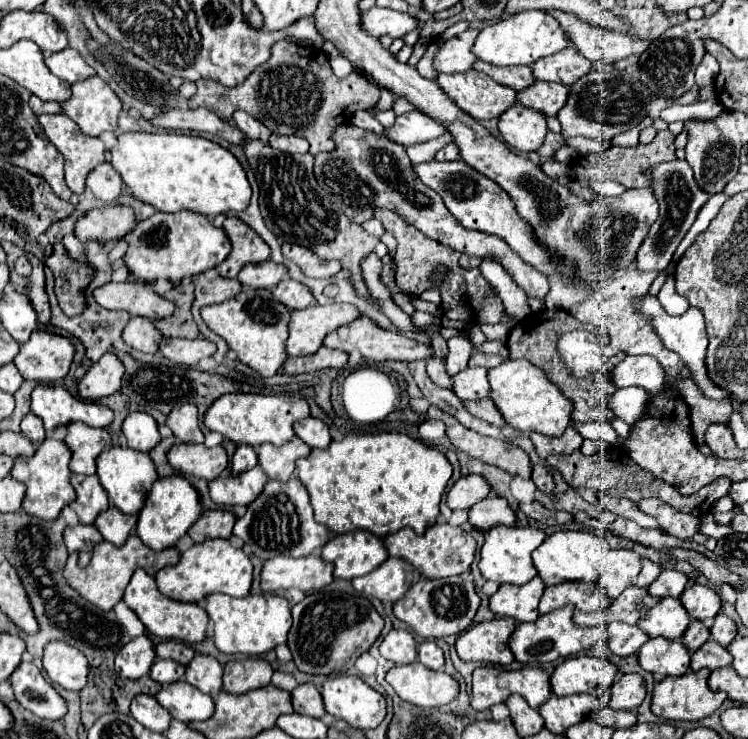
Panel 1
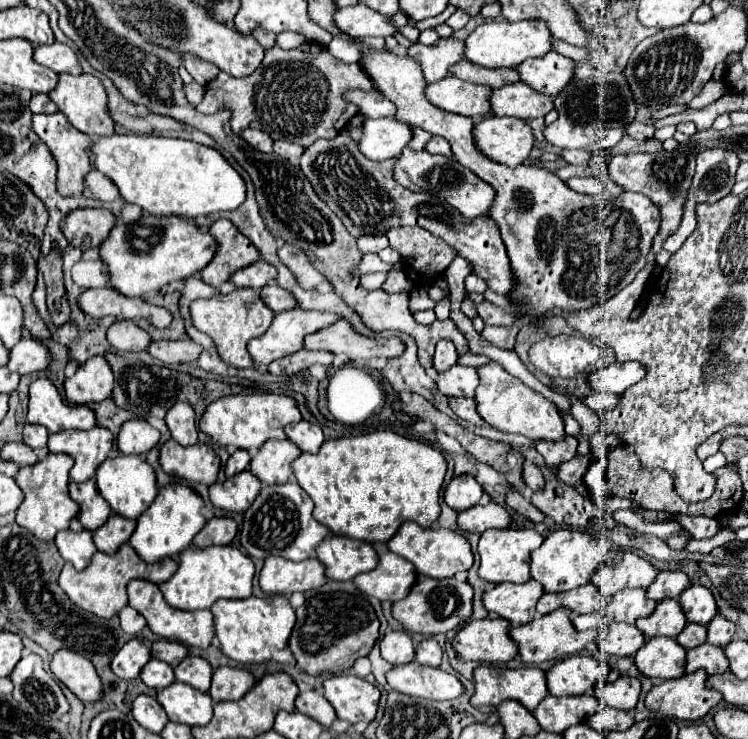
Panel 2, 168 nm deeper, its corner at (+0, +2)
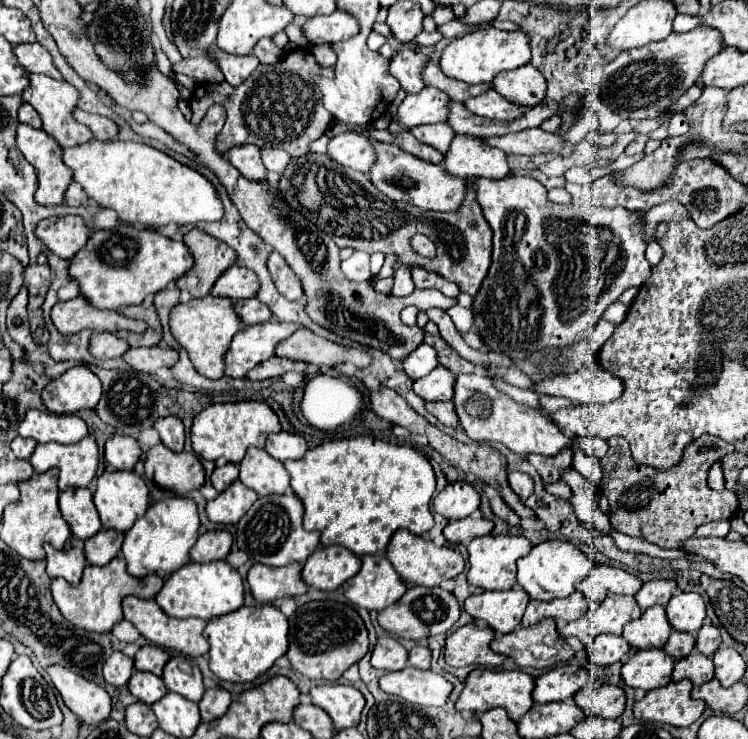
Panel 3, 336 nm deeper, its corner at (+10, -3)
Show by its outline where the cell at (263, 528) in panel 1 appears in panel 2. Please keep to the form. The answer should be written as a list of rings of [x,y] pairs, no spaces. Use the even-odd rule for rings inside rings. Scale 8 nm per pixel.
[[[295,483],[265,485],[253,505],[245,511],[239,541],[251,557],[279,555],[291,561],[303,561],[315,555],[315,547],[329,535],[329,529],[313,519],[311,497]]]

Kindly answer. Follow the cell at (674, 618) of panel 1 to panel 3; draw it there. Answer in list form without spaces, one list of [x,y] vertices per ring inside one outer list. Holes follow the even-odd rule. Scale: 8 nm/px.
[[[653,606],[641,614],[641,618],[625,624],[623,638],[637,650],[663,648],[671,634],[671,624],[667,622],[665,608]]]

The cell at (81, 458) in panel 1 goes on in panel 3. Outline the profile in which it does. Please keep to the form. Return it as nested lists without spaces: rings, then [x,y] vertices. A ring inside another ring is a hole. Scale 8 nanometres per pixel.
[[[85,436],[75,444],[45,442],[37,444],[33,456],[29,458],[35,472],[47,472],[51,468],[59,470],[59,490],[89,486],[95,478],[99,452],[93,436]]]

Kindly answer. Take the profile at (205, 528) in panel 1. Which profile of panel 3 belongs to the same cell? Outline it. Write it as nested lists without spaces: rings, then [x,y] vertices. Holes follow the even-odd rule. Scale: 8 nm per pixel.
[[[215,530],[205,532],[199,536],[197,544],[191,548],[191,560],[193,562],[213,562],[213,560],[225,560],[233,544],[233,536],[227,530]]]

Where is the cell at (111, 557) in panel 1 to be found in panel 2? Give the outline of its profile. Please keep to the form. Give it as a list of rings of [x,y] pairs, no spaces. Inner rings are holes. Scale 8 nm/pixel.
[[[123,543],[119,547],[119,551],[115,551],[111,555],[97,551],[91,557],[89,567],[83,569],[83,571],[75,571],[75,567],[71,567],[71,563],[65,563],[63,571],[61,571],[61,577],[59,577],[59,585],[69,595],[69,599],[73,603],[77,603],[77,607],[83,607],[89,613],[107,619],[107,617],[113,617],[115,613],[119,613],[127,605],[125,587],[131,579],[147,579],[151,583],[163,583],[175,571],[177,571],[177,561],[175,559],[165,557],[157,563],[145,563],[129,543]]]

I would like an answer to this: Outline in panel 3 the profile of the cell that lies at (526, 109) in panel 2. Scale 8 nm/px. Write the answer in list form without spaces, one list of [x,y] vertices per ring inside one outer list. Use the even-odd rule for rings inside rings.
[[[487,90],[475,98],[469,98],[463,104],[469,112],[483,116],[483,118],[491,118],[491,120],[511,122],[517,116],[521,116],[521,106],[509,104],[503,96],[497,96],[497,92],[493,92],[493,90]]]

